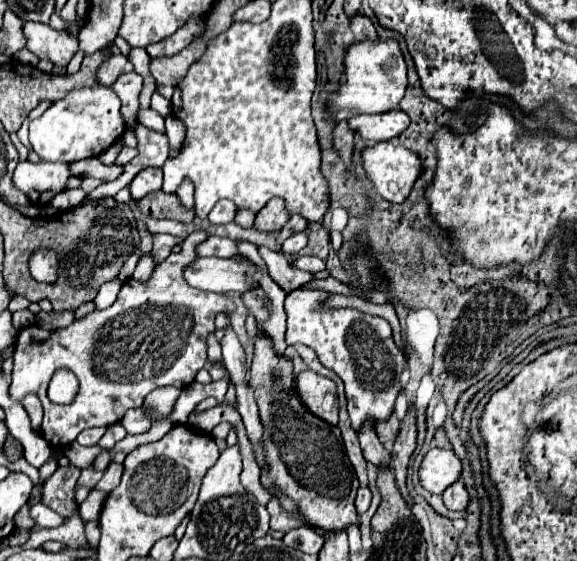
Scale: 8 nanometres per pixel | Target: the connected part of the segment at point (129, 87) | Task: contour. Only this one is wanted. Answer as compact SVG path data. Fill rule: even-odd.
M135 72L121 74L115 80L115 86L113 86L113 90L117 92L117 96L123 102L121 108L123 108L125 122L129 126L135 124L135 114L139 110L139 92L141 92L141 86L143 86L143 78L139 74L135 74Z

